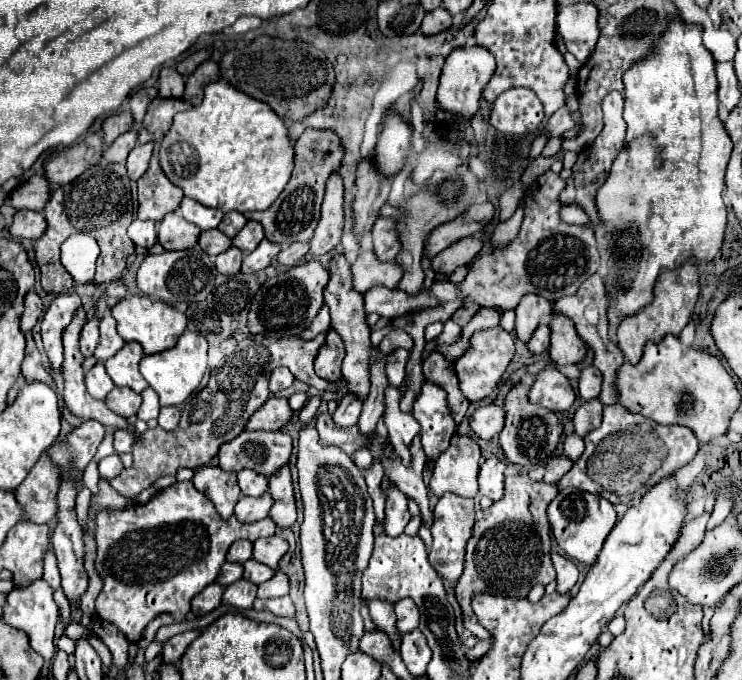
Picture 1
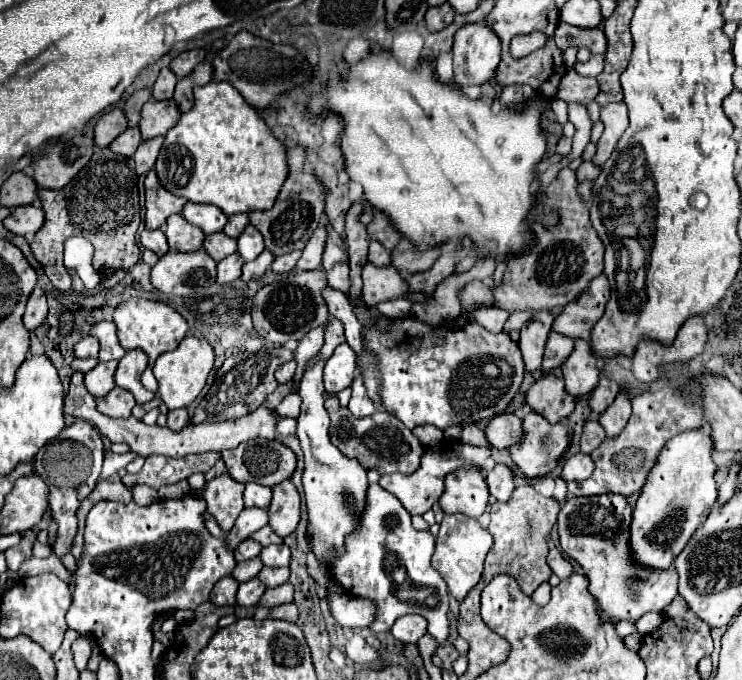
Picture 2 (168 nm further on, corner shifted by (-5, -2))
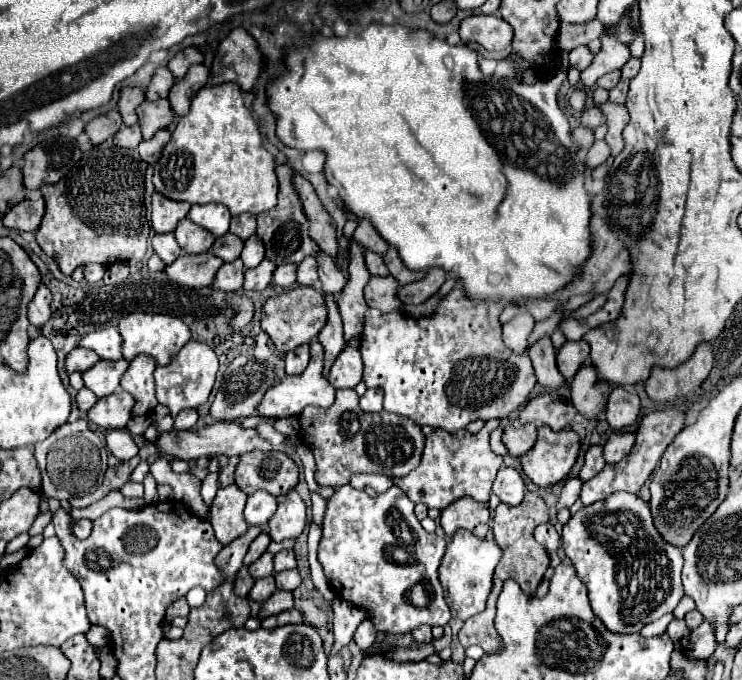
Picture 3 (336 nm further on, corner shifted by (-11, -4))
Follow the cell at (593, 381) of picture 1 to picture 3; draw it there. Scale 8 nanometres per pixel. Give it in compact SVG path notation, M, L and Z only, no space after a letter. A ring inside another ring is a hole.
M615 386L609 400L605 418L613 430L625 430L639 420L639 396L631 390Z

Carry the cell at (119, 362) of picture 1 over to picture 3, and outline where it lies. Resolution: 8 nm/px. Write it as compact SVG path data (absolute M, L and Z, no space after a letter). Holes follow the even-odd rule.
M135 356L121 378L121 388L135 398L133 416L151 414L151 410L159 404L155 398L155 382L153 382L155 368L157 364L151 356Z

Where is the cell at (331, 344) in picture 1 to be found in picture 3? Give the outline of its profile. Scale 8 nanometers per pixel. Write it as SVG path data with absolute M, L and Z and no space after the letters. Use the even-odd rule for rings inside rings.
M347 346L333 362L327 380L333 388L355 388L361 382L361 374L363 374L361 354L357 348Z

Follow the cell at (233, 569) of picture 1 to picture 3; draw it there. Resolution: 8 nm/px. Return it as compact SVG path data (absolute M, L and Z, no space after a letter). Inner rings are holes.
M265 552L257 562L253 562L249 566L251 570L251 576L253 578L265 578L265 576L271 576L273 574L273 554Z

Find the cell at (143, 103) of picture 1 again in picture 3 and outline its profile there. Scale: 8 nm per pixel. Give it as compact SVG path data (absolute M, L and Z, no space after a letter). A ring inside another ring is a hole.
M123 88L119 98L119 112L123 116L125 126L133 126L139 122L137 108L145 102L145 92L141 88Z

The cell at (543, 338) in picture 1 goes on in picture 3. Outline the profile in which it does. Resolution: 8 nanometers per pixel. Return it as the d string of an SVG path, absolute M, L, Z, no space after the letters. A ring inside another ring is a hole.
M585 340L565 342L557 352L559 372L567 378L567 382L571 382L577 370L587 362L587 358L589 358L589 344Z

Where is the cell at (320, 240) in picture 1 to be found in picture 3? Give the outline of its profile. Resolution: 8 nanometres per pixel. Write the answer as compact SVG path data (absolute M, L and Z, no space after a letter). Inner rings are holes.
M307 256L299 268L297 268L297 282L305 286L317 286L317 266L315 266L315 256Z

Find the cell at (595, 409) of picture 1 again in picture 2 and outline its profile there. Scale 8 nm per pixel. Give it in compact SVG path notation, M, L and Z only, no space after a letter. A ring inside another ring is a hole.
M587 422L581 434L581 452L591 454L605 440L605 430L599 422Z

